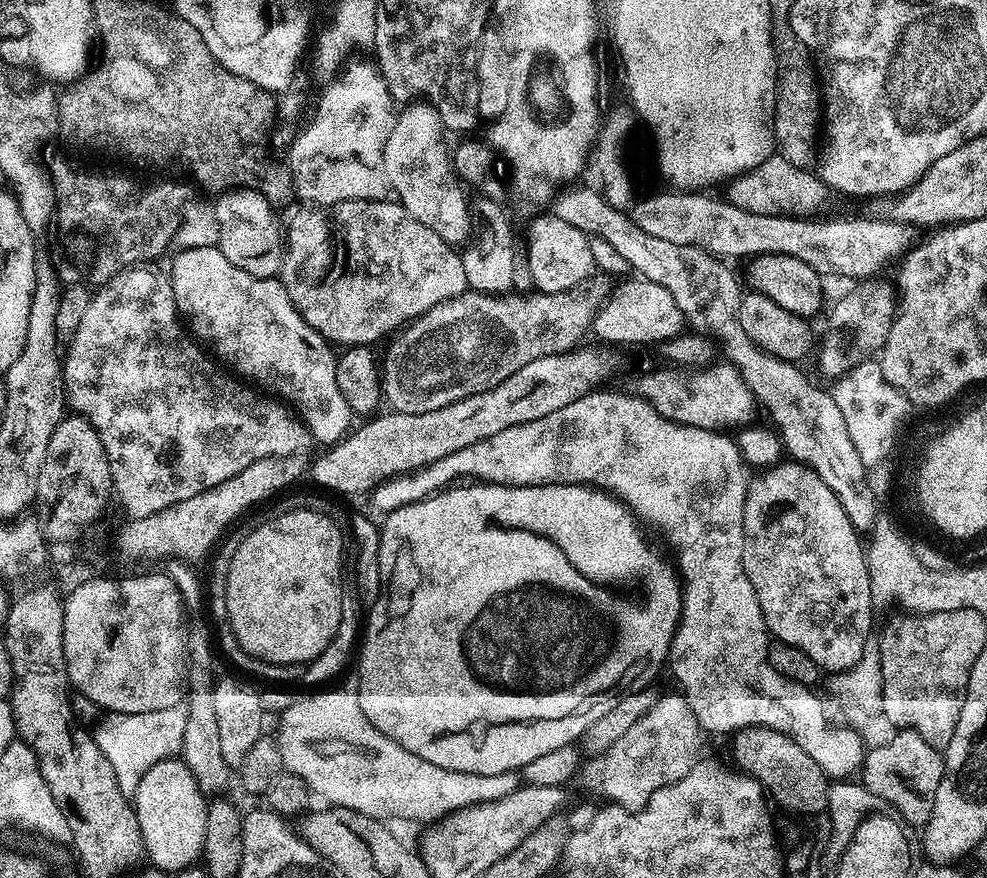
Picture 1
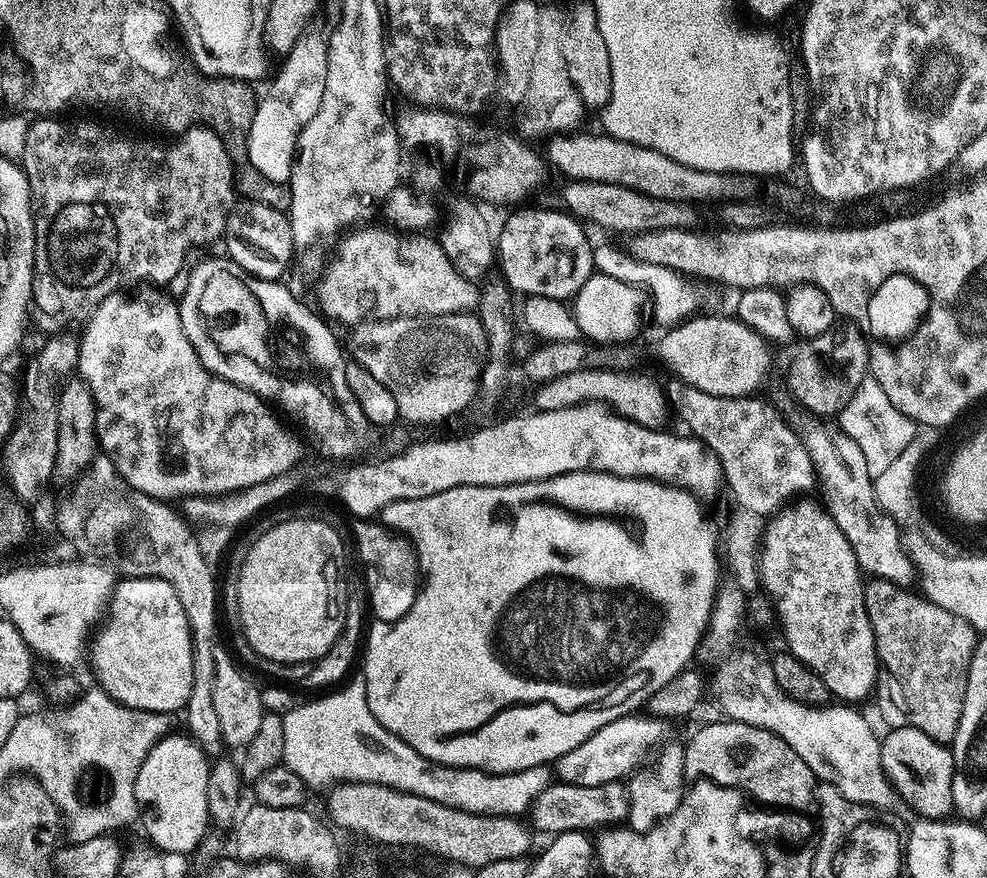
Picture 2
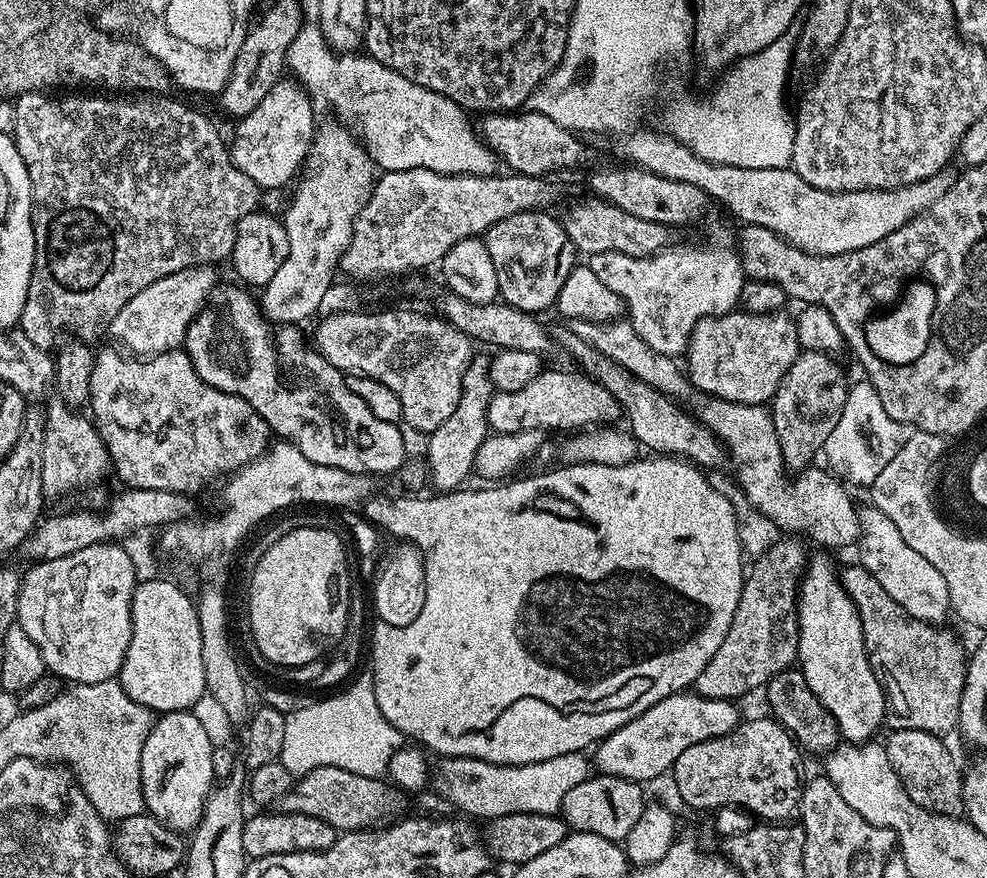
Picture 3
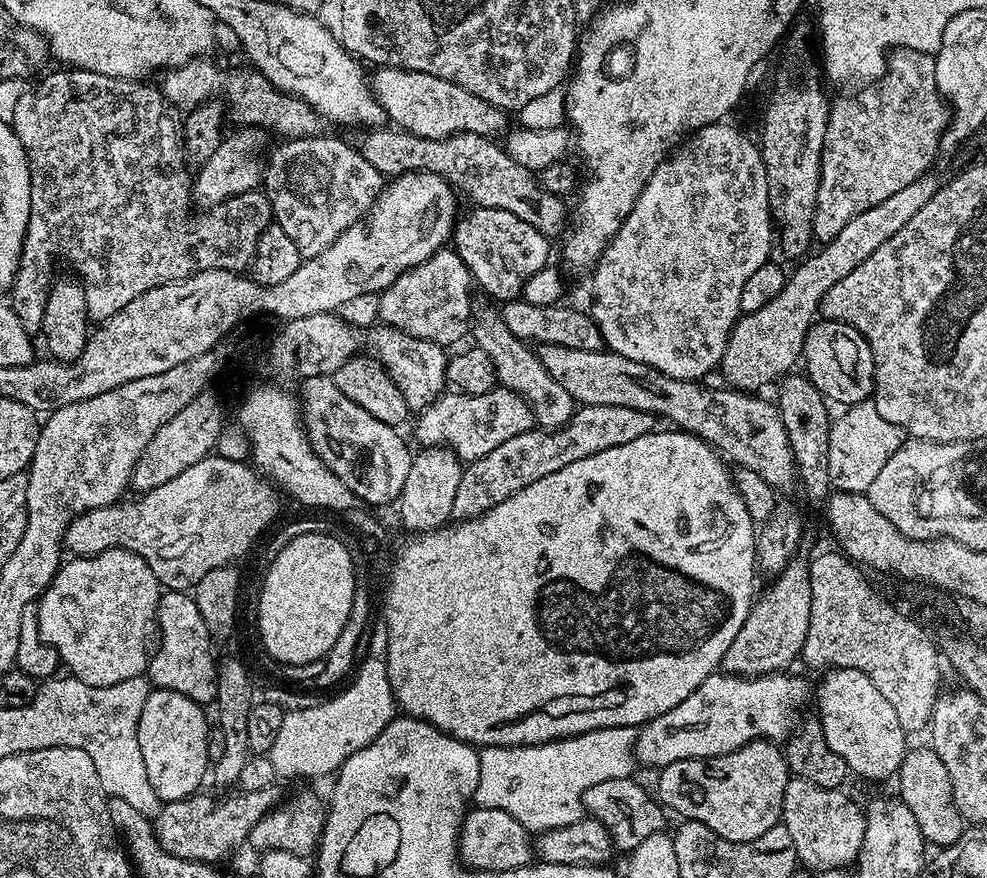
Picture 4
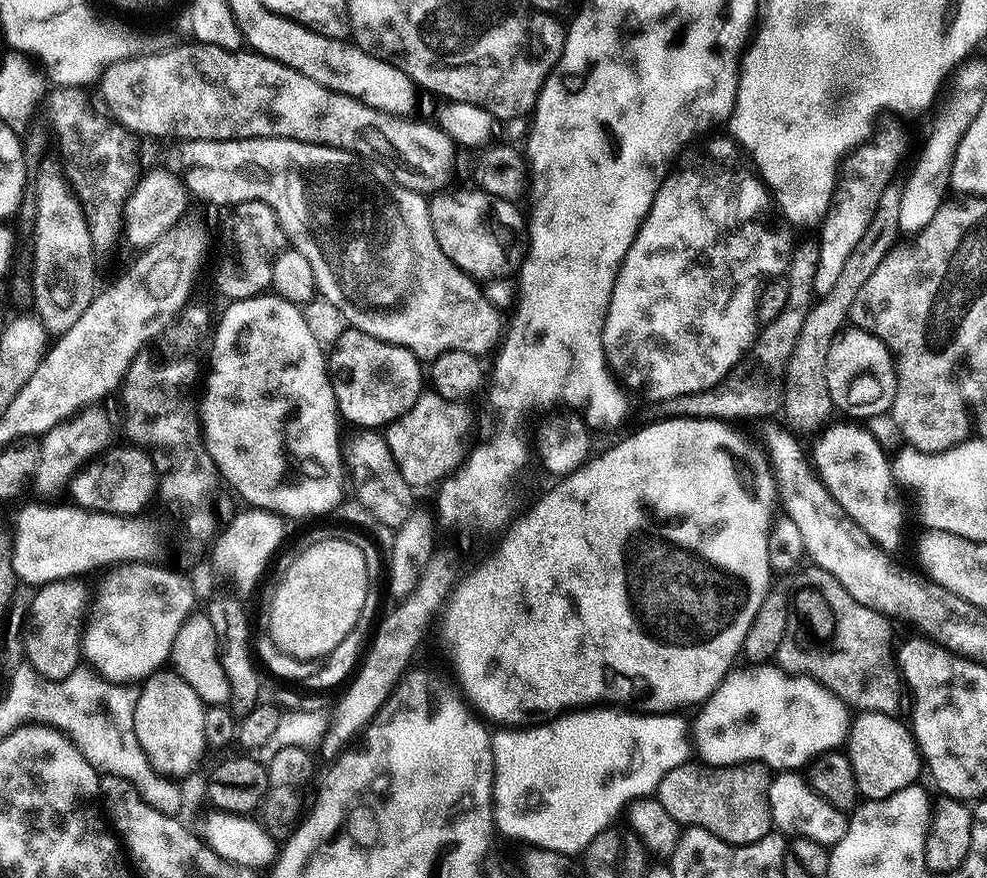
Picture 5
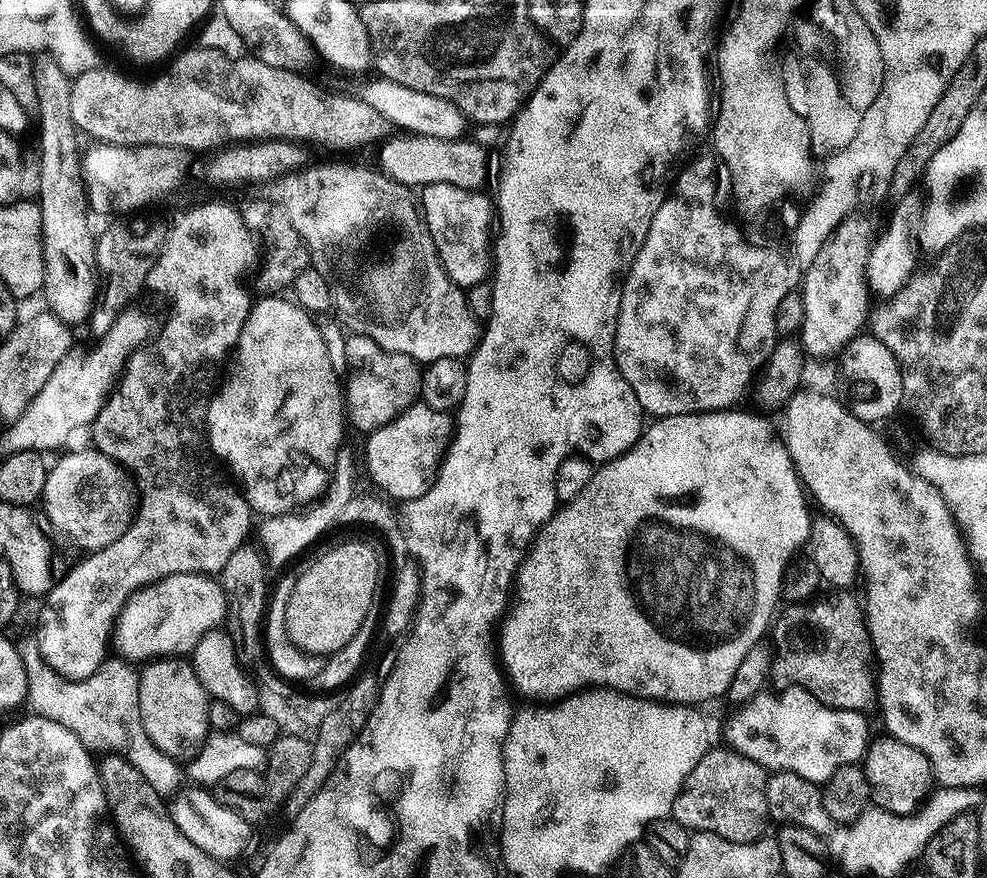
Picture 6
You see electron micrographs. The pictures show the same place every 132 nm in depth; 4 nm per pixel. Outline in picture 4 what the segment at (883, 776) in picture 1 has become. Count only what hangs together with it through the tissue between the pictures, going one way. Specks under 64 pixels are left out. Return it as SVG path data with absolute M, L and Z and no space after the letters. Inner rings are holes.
M931 746L924 748L913 747L904 756L904 761L898 773L900 780L899 799L910 806L910 814L918 822L918 830L922 830L925 841L929 845L937 844L937 849L948 848L958 838L962 838L966 827L964 815L958 810L954 802L954 790L950 786L950 774L946 774L946 766L942 758L938 758Z

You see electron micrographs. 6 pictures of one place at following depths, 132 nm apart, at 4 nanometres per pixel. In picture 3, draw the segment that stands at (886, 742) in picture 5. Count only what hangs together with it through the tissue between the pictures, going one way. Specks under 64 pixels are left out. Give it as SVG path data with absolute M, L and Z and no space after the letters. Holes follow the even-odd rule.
M828 556L811 557L800 582L798 597L799 671L840 727L840 735L849 744L871 741L886 716L886 697L880 679L874 674L864 641L862 618L844 589L841 573L836 572Z

